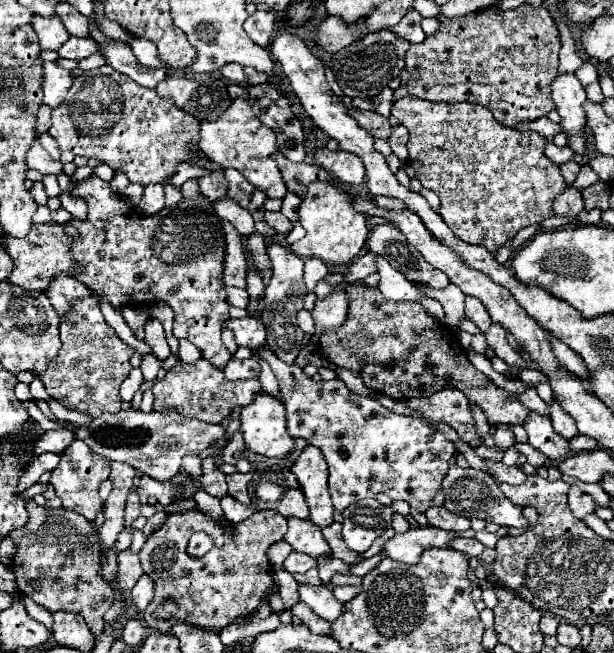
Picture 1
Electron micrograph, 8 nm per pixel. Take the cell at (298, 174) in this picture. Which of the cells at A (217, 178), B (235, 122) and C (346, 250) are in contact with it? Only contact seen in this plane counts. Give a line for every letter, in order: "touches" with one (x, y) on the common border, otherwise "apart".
A: apart
B: touches (280, 170)
C: touches (308, 186)

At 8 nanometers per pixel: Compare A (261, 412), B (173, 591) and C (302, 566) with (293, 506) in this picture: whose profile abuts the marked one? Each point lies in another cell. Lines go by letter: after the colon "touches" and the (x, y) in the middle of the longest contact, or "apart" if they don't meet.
A: apart
B: touches (279, 513)
C: apart

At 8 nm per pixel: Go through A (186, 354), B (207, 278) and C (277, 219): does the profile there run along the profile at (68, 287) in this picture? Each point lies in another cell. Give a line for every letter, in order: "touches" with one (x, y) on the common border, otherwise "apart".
A: apart
B: touches (75, 276)
C: apart

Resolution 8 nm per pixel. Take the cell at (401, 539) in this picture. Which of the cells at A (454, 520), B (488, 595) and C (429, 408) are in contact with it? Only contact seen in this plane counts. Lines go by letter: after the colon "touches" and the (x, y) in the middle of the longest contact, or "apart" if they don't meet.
A: touches (442, 529)
B: apart
C: apart

